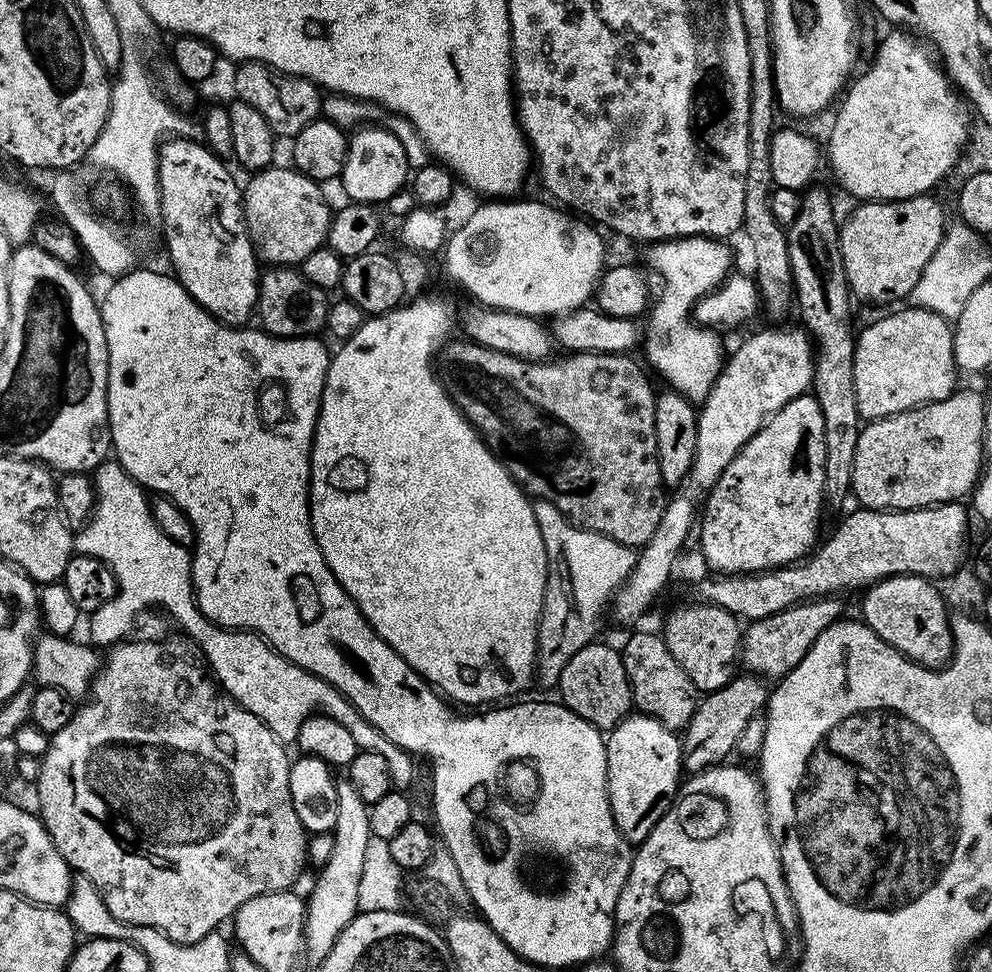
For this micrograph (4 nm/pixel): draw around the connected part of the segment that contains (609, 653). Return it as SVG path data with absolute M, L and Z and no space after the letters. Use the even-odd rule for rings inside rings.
M593 642L588 644L570 662L566 662L566 670L562 670L562 678L558 685L559 699L564 707L574 714L586 718L595 728L611 730L621 724L624 717L633 711L632 687L626 678L626 666L622 662L620 652L608 644Z

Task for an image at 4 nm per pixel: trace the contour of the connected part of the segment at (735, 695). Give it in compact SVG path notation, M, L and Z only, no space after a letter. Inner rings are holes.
M737 674L722 690L724 712L704 712L697 710L682 732L682 768L685 773L695 774L715 768L729 759L728 755L736 748L736 743L744 736L752 716L765 711L770 688L761 677L755 674Z

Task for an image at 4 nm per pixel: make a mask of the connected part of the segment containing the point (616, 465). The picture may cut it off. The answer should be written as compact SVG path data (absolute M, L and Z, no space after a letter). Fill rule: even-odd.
M449 342L443 345L438 356L439 363L440 360L444 363L443 383L446 385L452 401L460 409L460 413L467 416L469 420L480 420L478 416L482 416L482 422L484 422L484 406L500 416L500 420L504 424L502 426L504 434L500 436L500 440L504 440L504 450L512 458L512 465L509 466L508 472L511 476L518 474L516 483L524 489L525 493L529 497L539 498L558 506L558 510L563 516L578 527L597 532L606 538L614 538L614 542L627 548L639 550L643 548L646 542L650 542L650 538L654 538L654 530L658 530L658 522L662 522L662 514L668 504L668 496L662 478L662 470L658 466L658 446L654 434L654 410L656 409L658 392L657 389L652 389L647 374L631 360L633 357L619 352L574 352L564 354L561 360L536 361L528 360L530 358L524 356L514 357L508 353L500 353L498 350L488 349L480 344L463 343Z

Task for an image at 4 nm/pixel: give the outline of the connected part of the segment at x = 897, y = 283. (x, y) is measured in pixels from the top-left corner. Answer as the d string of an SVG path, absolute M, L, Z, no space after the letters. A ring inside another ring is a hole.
M925 194L912 200L860 202L848 221L839 225L842 262L848 287L857 301L869 300L872 304L903 301L918 286L918 278L922 278L926 262L934 258L934 250L938 250L950 220L934 197Z

